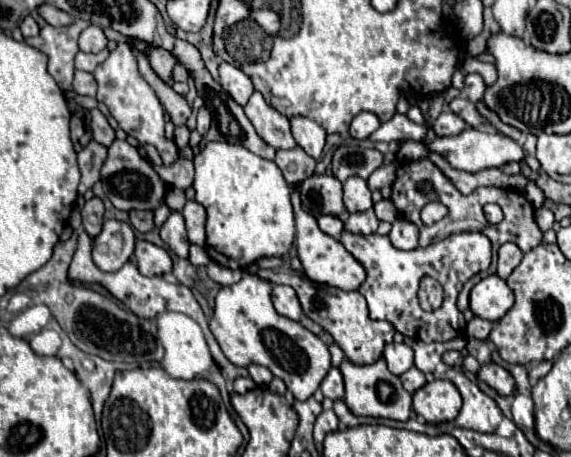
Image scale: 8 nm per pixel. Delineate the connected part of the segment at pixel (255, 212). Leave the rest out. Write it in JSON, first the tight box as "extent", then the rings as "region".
{"extent":[194,143,294,269],"region":[[[206,143],[194,157],[196,201],[208,211],[206,251],[228,269],[244,269],[260,257],[282,257],[294,241],[290,185],[274,161],[262,159],[240,145]]]}

